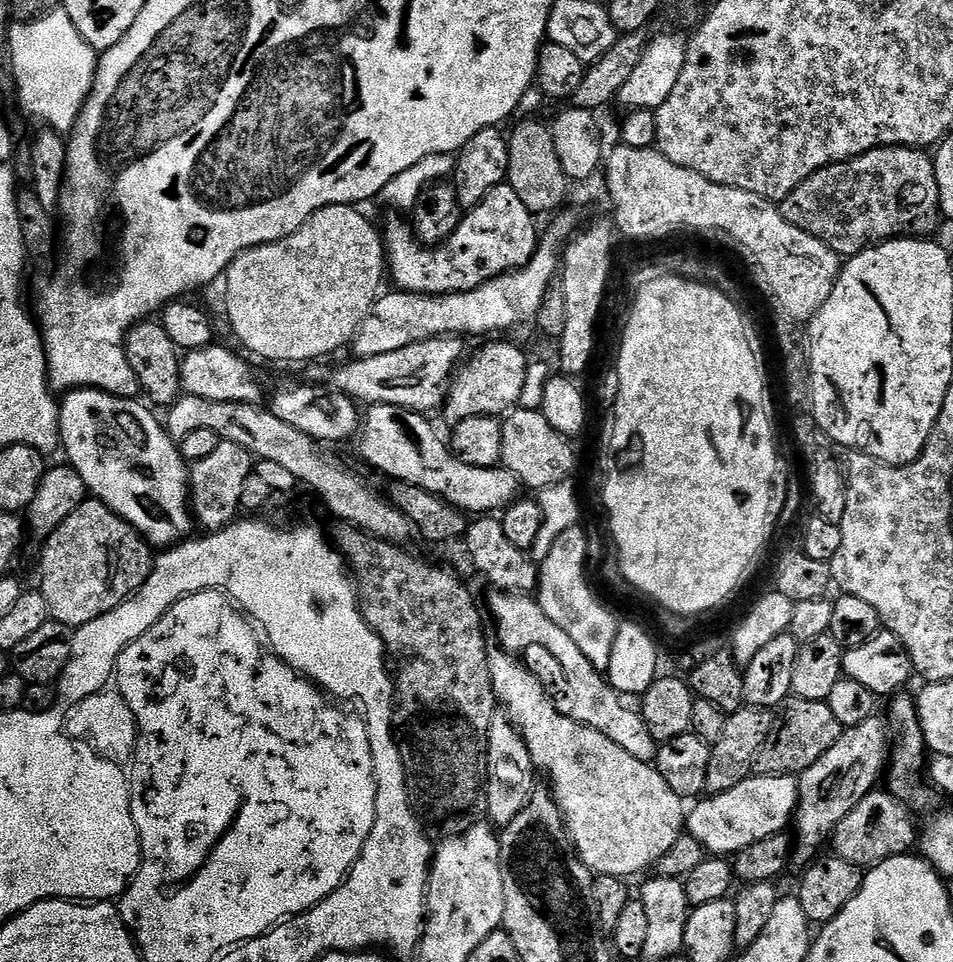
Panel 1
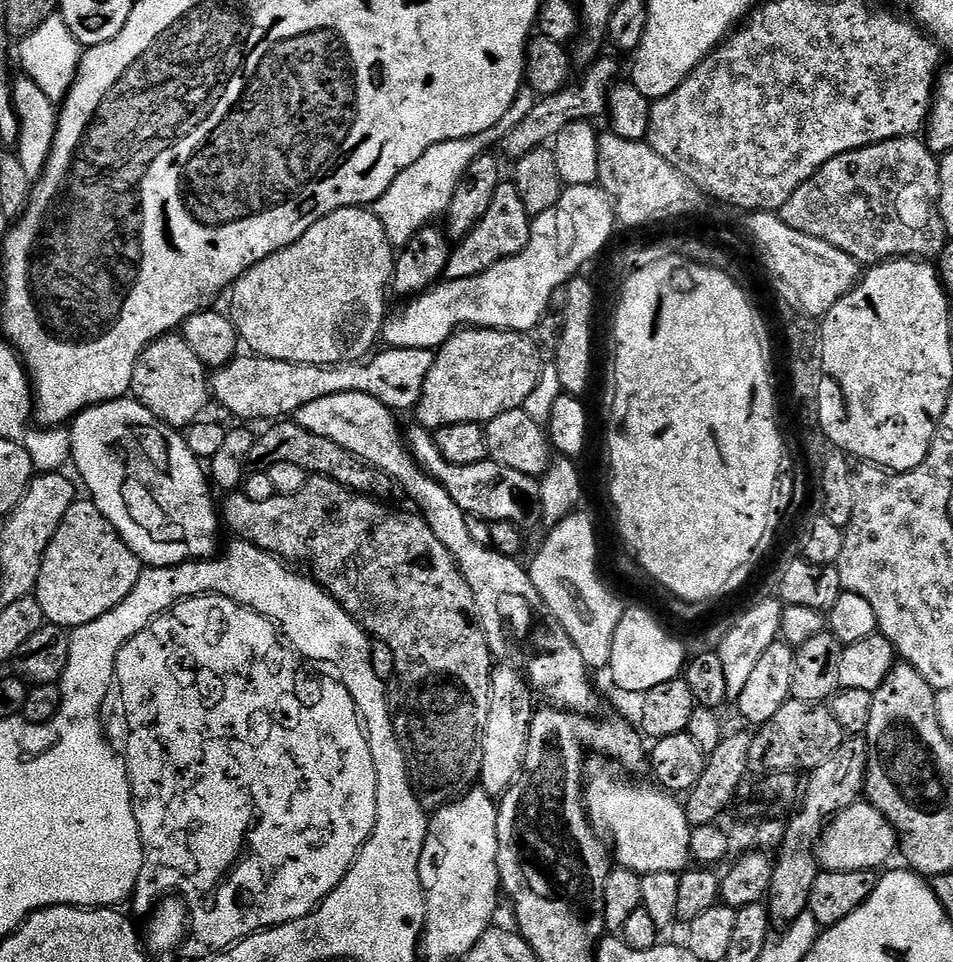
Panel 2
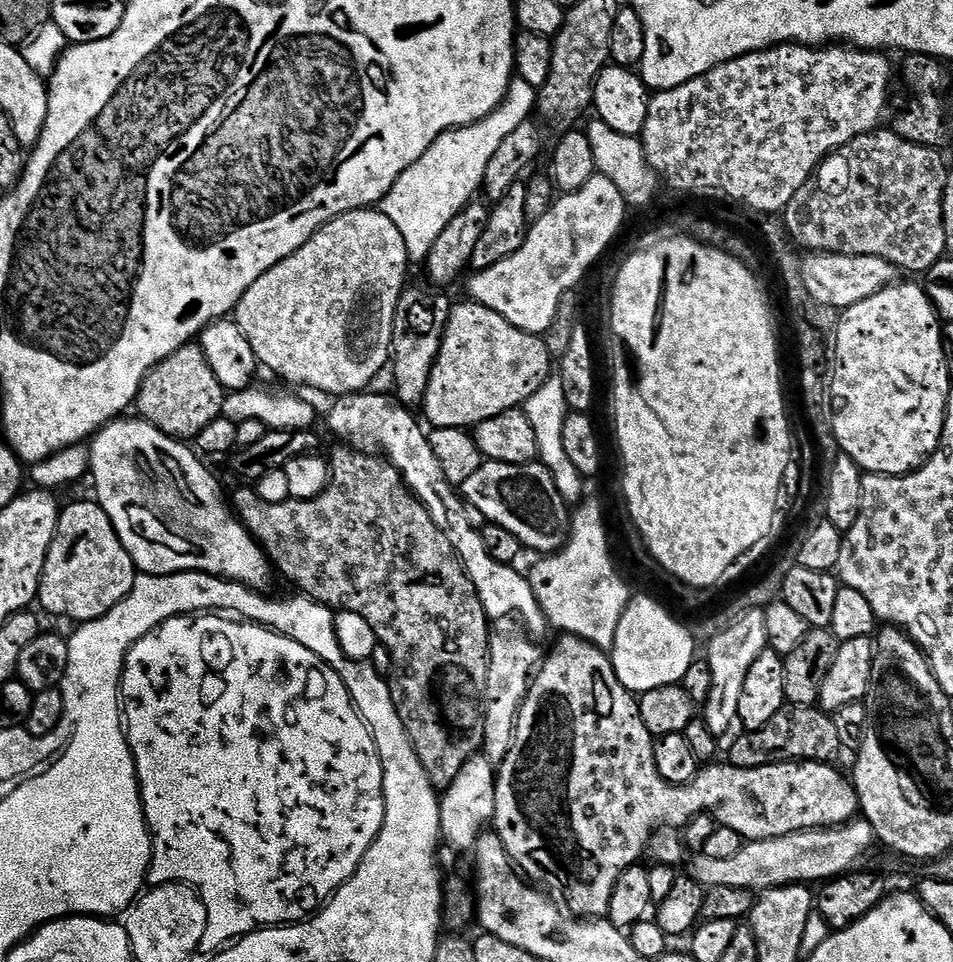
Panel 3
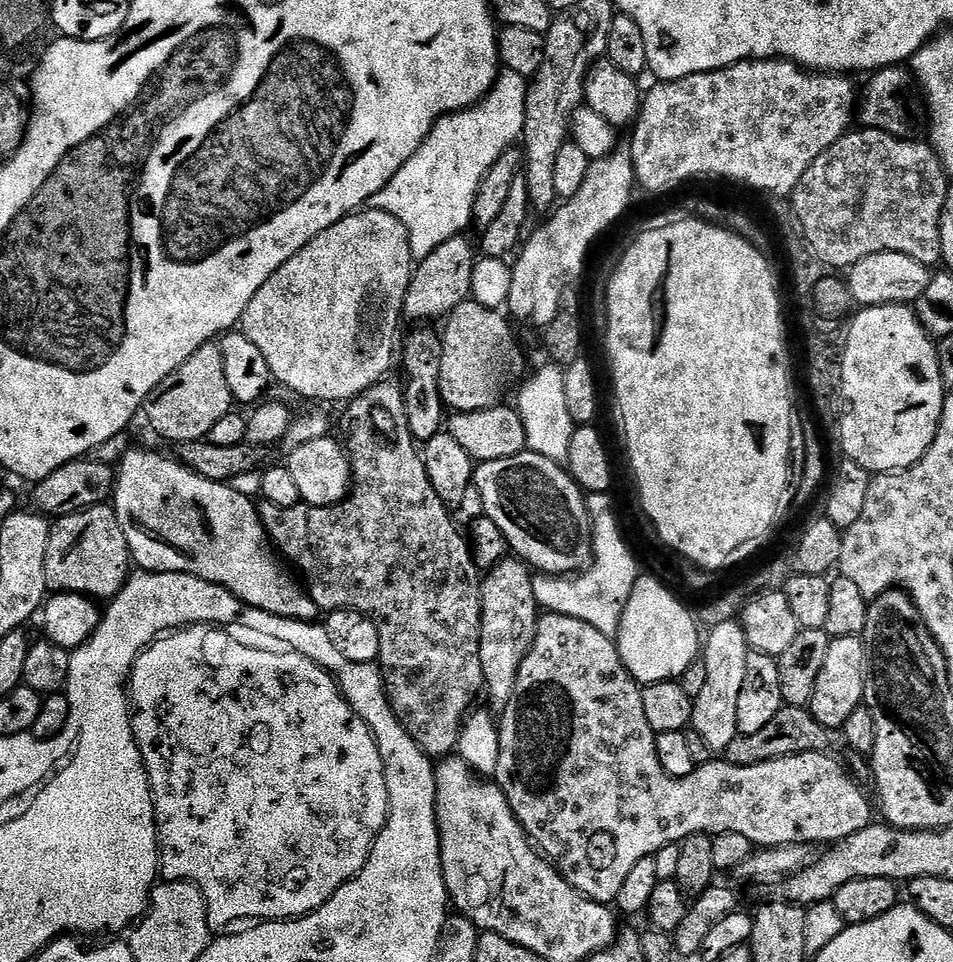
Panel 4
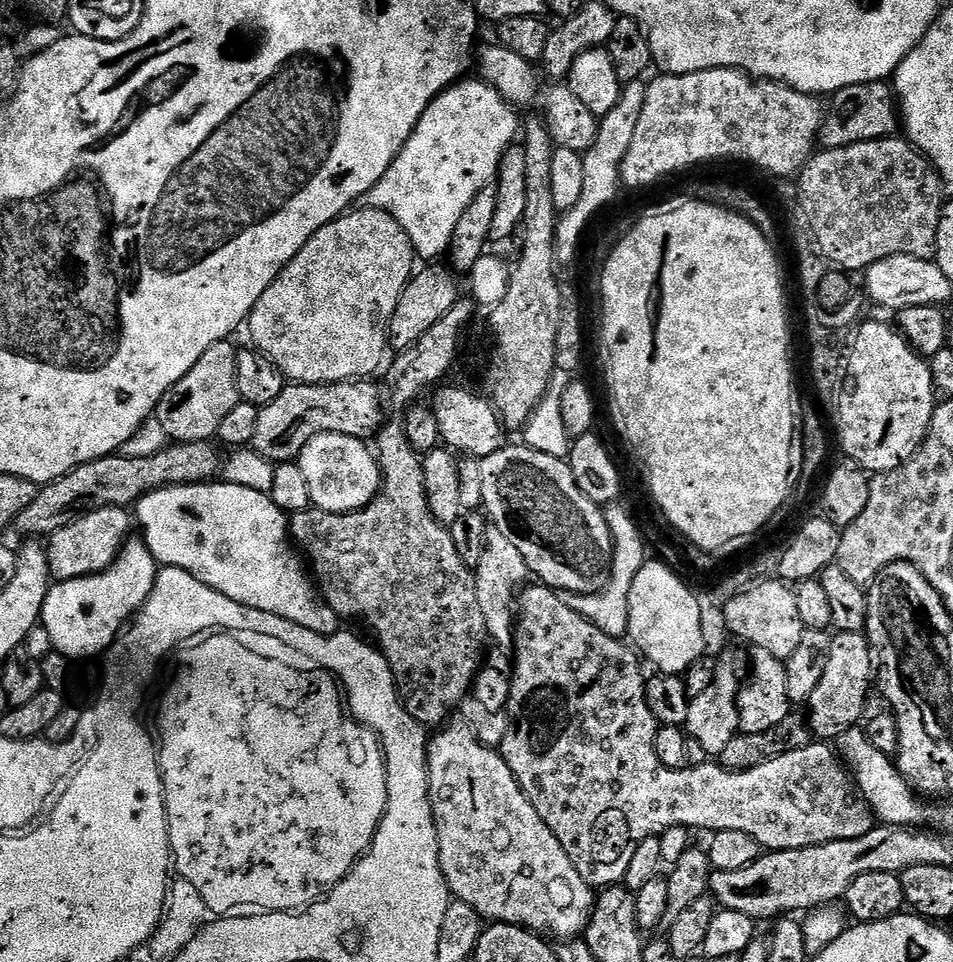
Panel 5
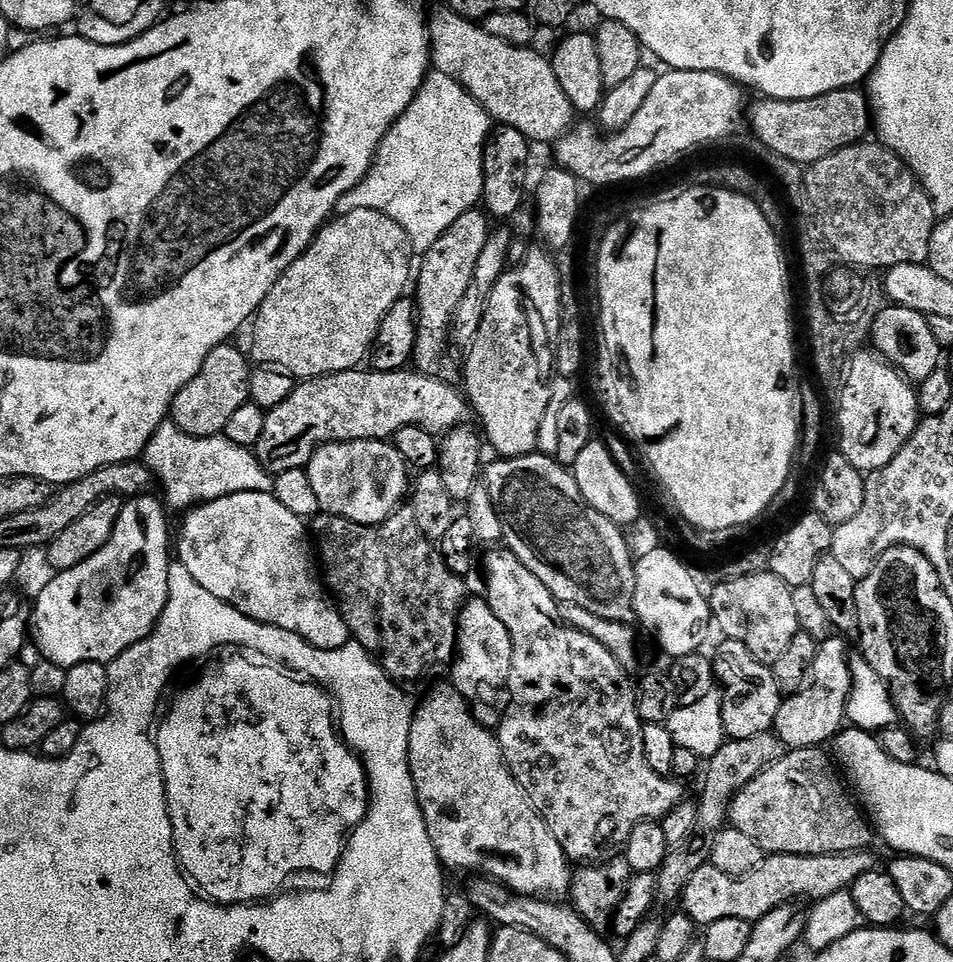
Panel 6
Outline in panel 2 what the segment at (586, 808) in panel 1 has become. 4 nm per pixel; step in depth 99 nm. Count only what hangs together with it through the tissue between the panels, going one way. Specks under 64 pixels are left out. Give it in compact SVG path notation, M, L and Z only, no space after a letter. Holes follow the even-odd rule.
M596 768L593 772L591 769L587 773L584 803L593 828L614 845L615 863L641 876L685 871L692 860L693 830L688 824L685 805L655 783L639 784L636 778L629 778L623 771L612 768Z

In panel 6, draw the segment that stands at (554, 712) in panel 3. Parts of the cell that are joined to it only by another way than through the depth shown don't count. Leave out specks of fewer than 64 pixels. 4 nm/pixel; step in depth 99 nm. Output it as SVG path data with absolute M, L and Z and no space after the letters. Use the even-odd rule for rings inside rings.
M496 546L484 560L484 584L488 587L486 601L490 609L494 612L498 622L502 622L509 631L510 642L513 643L513 666L510 668L510 676L507 682L508 689L508 708L501 717L498 725L498 739L500 749L504 755L504 761L508 764L508 769L512 771L512 777L519 782L522 790L531 798L532 804L539 812L540 817L546 822L550 834L558 838L558 846L572 862L600 862L605 859L607 850L611 844L623 845L628 839L628 835L644 820L663 821L664 817L669 816L680 804L685 803L685 786L679 779L659 776L650 770L650 762L646 762L646 754L642 746L642 734L644 733L645 723L640 718L640 708L636 704L636 693L638 691L634 680L628 677L629 669L620 663L615 654L606 650L602 642L590 638L582 630L572 628L564 621L560 613L560 601L554 594L550 594L548 587L538 578L538 574L533 574L531 570L526 570L526 566L521 560L509 552L507 547ZM797 748L789 751L777 764L770 765L732 799L731 827L742 830L742 834L754 838L768 854L829 856L835 852L865 851L872 836L874 840L873 825L866 819L853 793L846 787L833 757L829 753L828 756L820 748Z

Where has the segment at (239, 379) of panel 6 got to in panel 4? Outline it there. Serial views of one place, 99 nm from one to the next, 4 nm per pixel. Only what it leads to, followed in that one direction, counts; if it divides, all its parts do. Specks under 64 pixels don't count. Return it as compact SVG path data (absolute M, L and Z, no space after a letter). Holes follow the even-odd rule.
M219 343L203 344L174 374L165 378L146 401L148 424L164 440L173 440L176 446L207 438L214 425L233 411L234 401L226 382Z

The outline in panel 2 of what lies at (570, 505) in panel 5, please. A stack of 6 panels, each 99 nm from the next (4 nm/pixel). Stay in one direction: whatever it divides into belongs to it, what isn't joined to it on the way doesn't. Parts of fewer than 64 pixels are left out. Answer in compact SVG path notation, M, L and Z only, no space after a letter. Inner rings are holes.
M421 426L414 428L412 433L407 433L406 440L410 445L412 455L416 457L417 464L428 475L433 476L444 485L444 488L454 498L454 502L458 502L458 506L464 513L480 515L489 522L509 520L514 525L524 526L524 523L535 512L537 515L541 511L540 490L542 484L537 477L518 474L518 470L510 470L510 466L497 464L491 458L468 466L450 464L440 452L440 447L436 444L433 433Z

